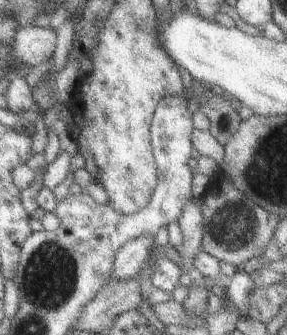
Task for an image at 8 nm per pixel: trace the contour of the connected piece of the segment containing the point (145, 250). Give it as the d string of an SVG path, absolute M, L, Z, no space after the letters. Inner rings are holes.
M155 235L153 237L137 237L137 239L131 239L125 245L121 245L121 249L115 254L109 278L113 281L115 279L127 281L133 275L137 275L139 270L144 267L154 238Z

